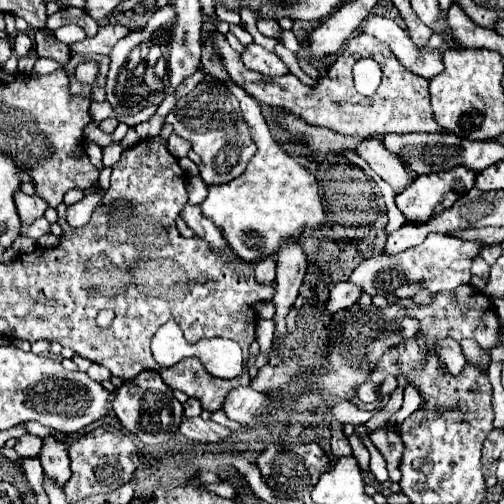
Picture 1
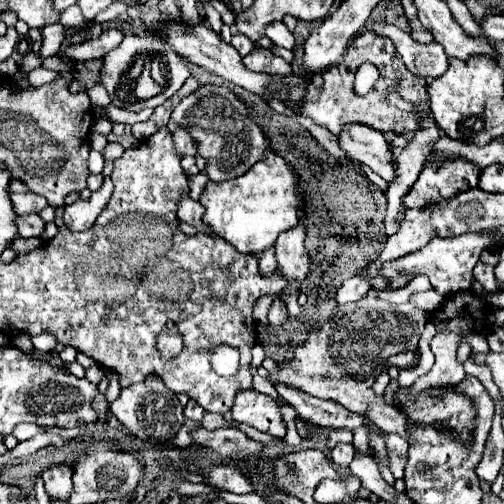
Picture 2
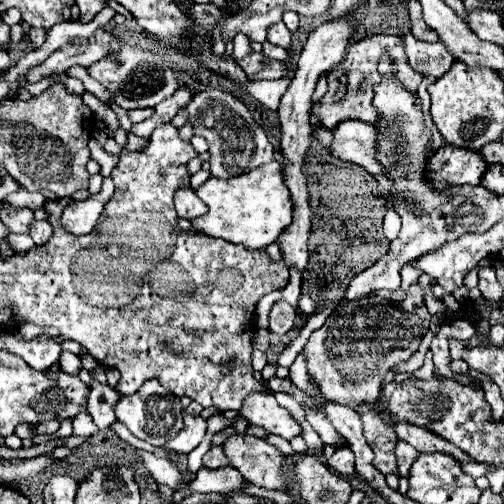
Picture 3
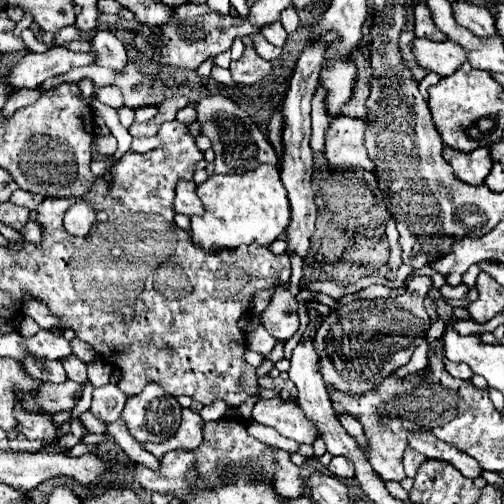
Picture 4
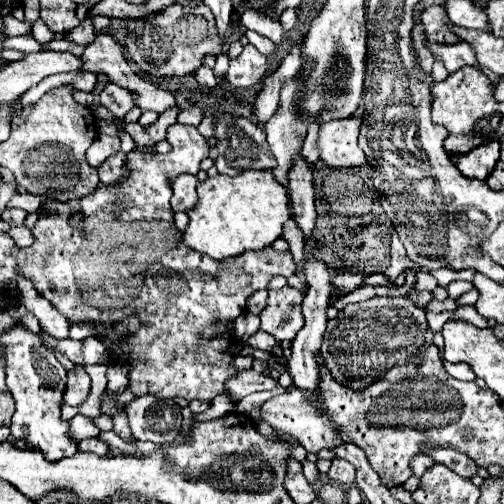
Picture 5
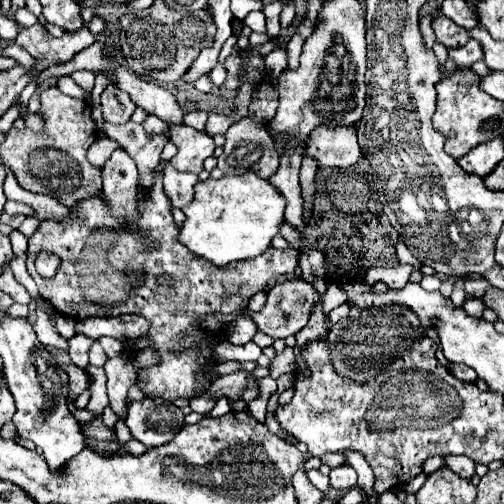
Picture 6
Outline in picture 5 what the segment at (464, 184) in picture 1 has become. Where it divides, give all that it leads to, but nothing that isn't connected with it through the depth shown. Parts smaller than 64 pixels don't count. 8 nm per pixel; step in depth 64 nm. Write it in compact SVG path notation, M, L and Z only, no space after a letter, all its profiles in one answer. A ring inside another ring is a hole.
M498 140L482 144L464 156L452 156L452 162L460 168L462 174L466 174L468 178L478 178L478 180L486 180L498 160L500 160Z

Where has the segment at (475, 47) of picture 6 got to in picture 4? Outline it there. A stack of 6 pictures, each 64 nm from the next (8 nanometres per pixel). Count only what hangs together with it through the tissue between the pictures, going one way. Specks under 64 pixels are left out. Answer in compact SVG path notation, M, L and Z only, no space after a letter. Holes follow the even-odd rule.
M416 38L414 52L416 60L424 68L438 72L442 76L450 76L468 60L466 50L454 42L430 42L424 38Z

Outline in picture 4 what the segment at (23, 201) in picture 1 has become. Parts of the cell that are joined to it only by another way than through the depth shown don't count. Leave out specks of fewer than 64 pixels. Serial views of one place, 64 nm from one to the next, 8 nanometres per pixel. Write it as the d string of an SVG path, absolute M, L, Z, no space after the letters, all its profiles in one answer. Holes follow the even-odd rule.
M16 190L16 192L12 194L12 198L10 198L12 204L22 206L22 208L28 208L28 210L36 210L42 200L44 200L42 196L36 196L36 194L26 192L26 190Z

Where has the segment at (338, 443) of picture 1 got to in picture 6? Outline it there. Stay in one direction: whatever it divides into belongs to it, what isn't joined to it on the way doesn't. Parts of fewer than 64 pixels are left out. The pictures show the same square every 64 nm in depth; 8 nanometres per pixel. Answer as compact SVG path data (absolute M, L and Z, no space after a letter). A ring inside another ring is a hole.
M338 466L330 472L330 482L336 490L350 490L356 486L356 470L352 466Z

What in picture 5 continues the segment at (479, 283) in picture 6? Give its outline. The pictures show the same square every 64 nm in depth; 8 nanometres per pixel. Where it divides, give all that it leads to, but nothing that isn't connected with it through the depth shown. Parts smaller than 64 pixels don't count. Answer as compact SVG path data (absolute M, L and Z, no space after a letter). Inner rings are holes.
M452 282L452 284L448 284L446 288L448 288L448 296L450 296L450 298L458 298L460 294L472 290L474 284L472 284L472 282Z

